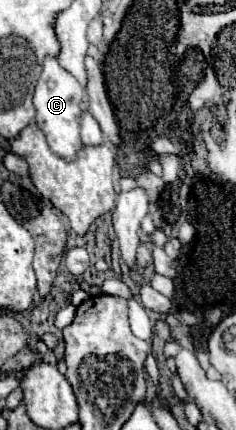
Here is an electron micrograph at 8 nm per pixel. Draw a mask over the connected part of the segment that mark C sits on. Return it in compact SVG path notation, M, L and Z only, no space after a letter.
M48 56L44 58L44 66L42 66L42 74L40 80L36 84L36 92L34 92L34 108L36 108L36 116L34 122L40 126L40 130L46 136L46 142L50 146L50 150L54 154L58 154L60 158L72 162L78 158L78 152L82 150L82 142L80 142L80 116L82 116L82 108L84 108L84 88L78 84L78 80L66 72L56 58Z

